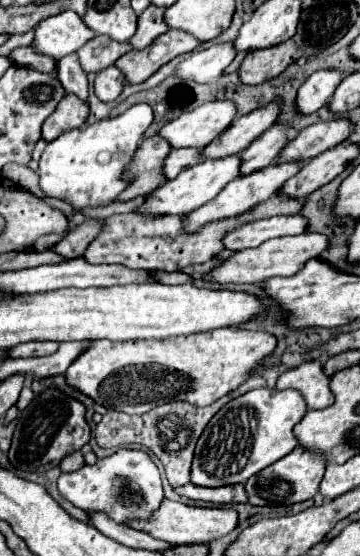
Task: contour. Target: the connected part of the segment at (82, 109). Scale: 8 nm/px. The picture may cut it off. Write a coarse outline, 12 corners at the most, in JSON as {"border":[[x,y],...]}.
{"border":[[67,94],[43,122],[47,142],[83,126],[87,102]]}

